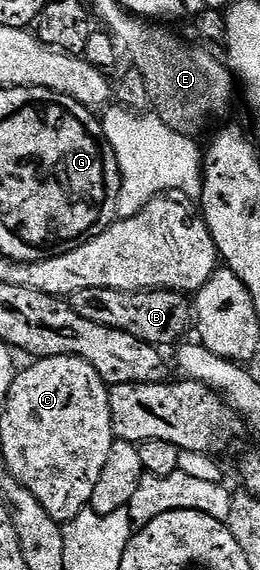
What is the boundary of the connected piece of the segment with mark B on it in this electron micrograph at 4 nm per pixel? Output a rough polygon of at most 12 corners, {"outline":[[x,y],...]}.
{"outline":[[79,290],[82,318],[148,344],[176,345],[195,308],[172,290]]}

